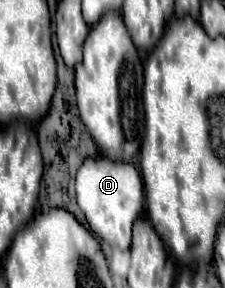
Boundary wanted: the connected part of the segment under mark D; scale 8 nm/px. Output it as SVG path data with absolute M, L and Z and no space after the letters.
M86 158L76 174L76 198L92 232L108 244L128 248L132 224L144 212L144 182L134 162L112 162L110 158Z

